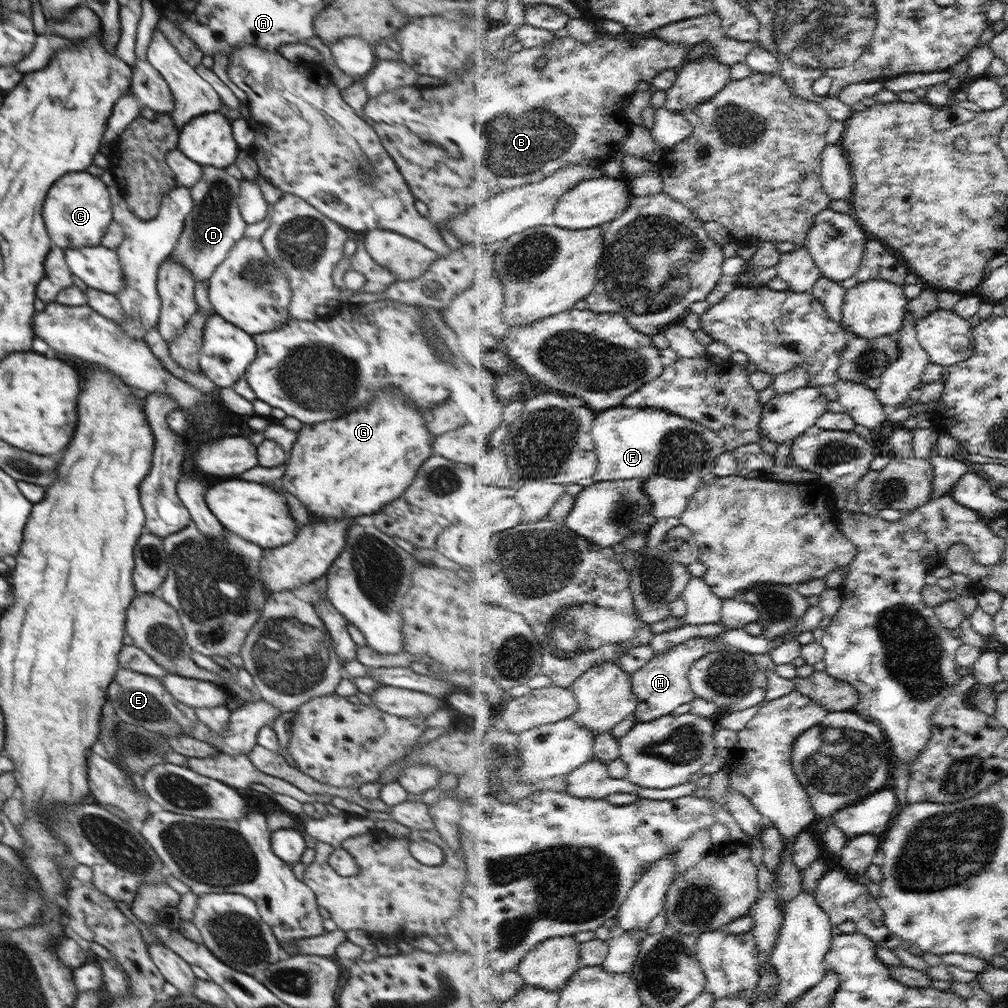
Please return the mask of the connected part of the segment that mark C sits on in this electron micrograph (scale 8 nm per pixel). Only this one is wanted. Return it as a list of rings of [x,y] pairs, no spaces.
[[[86,171],[66,173],[50,187],[42,214],[52,245],[63,249],[98,246],[113,220],[111,196],[100,177]]]

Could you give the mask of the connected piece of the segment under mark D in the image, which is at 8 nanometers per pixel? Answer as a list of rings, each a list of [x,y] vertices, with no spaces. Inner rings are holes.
[[[202,165],[202,179],[189,188],[194,208],[186,216],[186,223],[176,242],[176,248],[167,258],[180,261],[186,266],[186,269],[194,275],[195,283],[208,282],[229,250],[244,237],[247,222],[242,218],[239,210],[240,182],[241,179],[226,173],[224,168]]]

